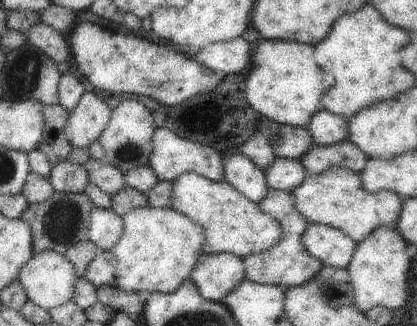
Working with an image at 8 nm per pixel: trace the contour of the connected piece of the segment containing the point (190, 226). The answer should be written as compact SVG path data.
M149 204L135 208L122 215L124 223L121 239L112 247L111 251L116 257L117 274L115 283L124 292L146 292L152 294L159 292L168 294L178 289L189 279L193 269L198 265L199 258L205 252L205 228L202 224L192 220L189 216L183 215L174 208L154 208Z

